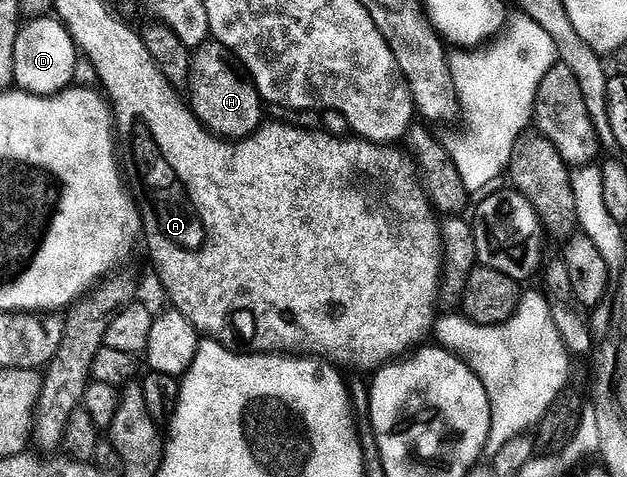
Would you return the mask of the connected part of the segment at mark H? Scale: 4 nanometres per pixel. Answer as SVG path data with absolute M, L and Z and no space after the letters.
M206 41L192 52L187 70L187 103L205 130L230 141L247 139L262 126L263 100L257 86L235 62L229 50L216 41Z

